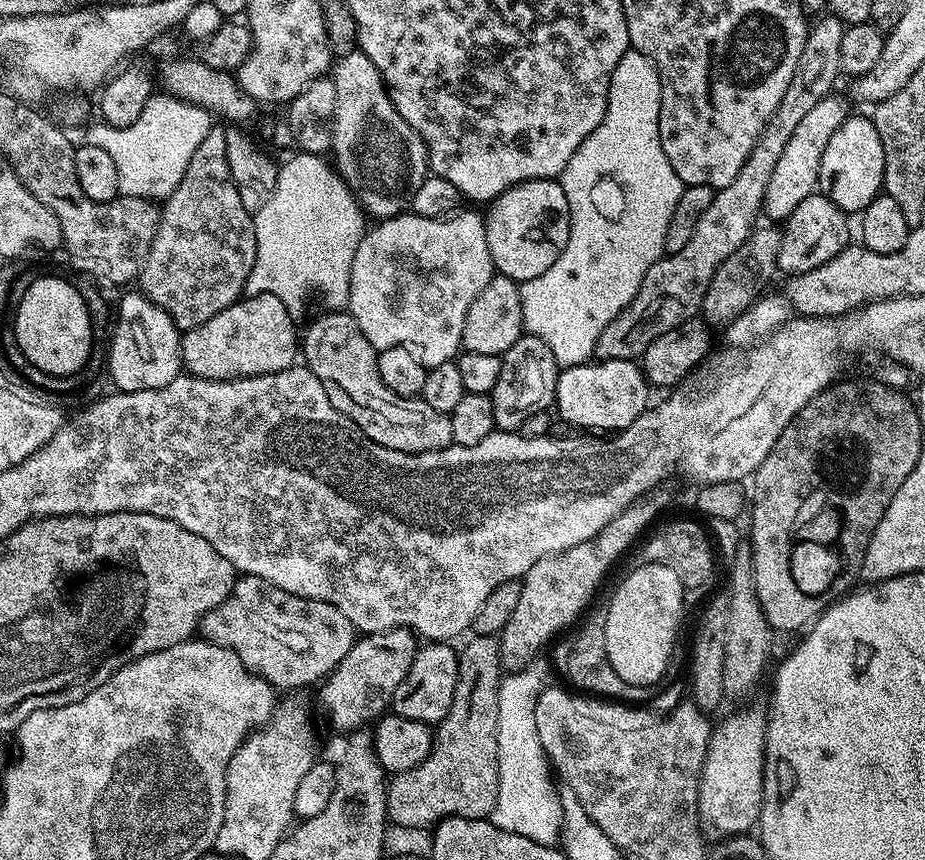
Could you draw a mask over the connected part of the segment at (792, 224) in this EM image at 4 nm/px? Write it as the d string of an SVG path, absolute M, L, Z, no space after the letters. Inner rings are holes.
M813 194L810 198L802 198L798 202L798 210L788 215L782 231L782 250L778 250L778 269L784 274L795 274L814 270L814 266L822 266L822 262L830 262L843 248L849 247L849 217L837 206L835 201L823 194Z

